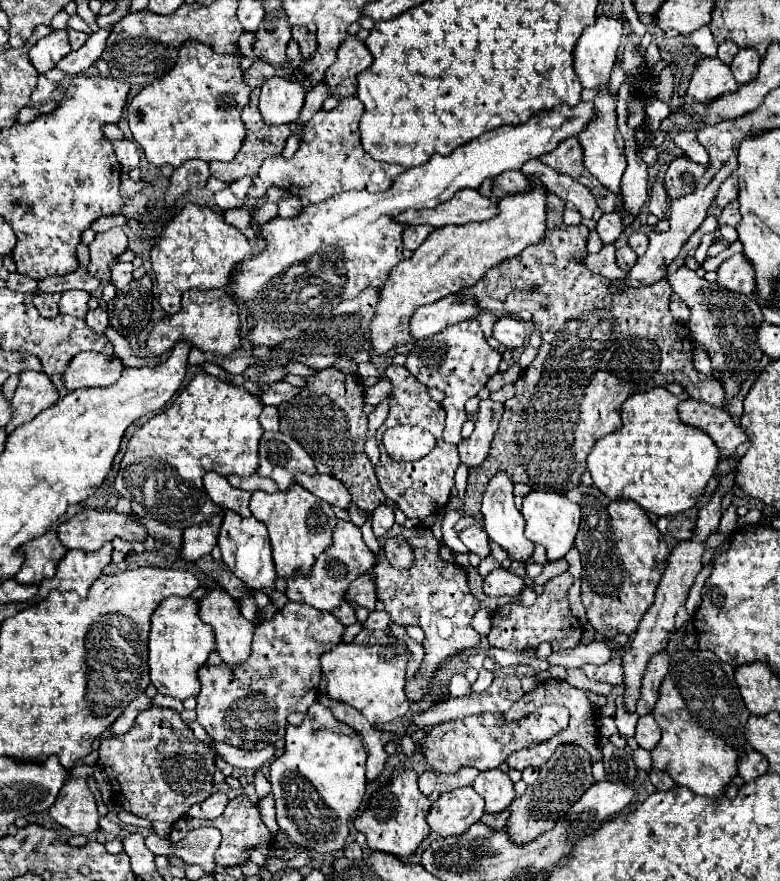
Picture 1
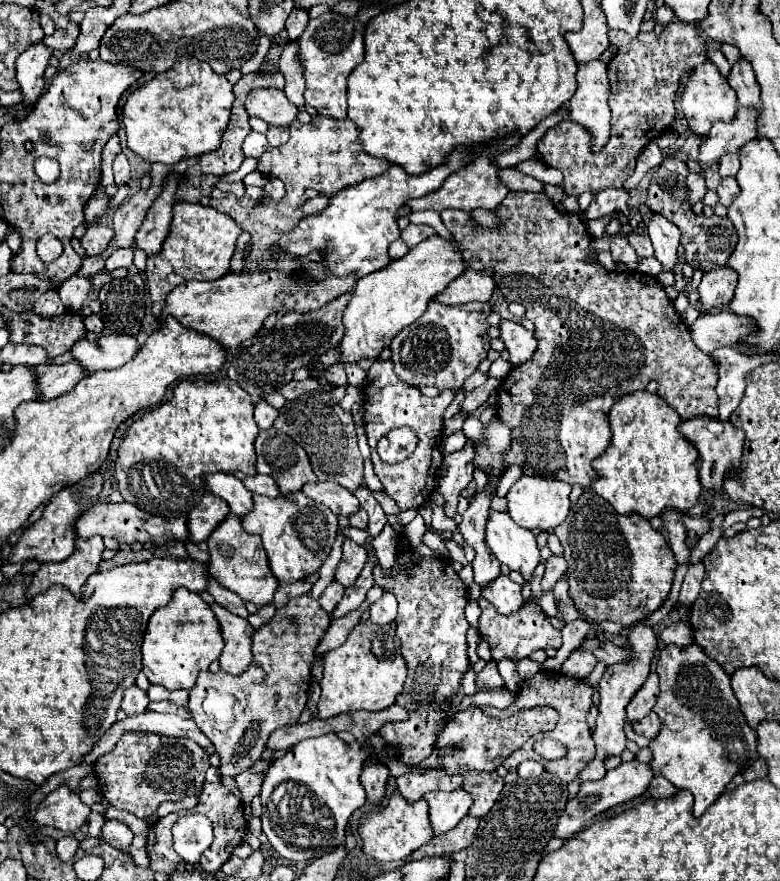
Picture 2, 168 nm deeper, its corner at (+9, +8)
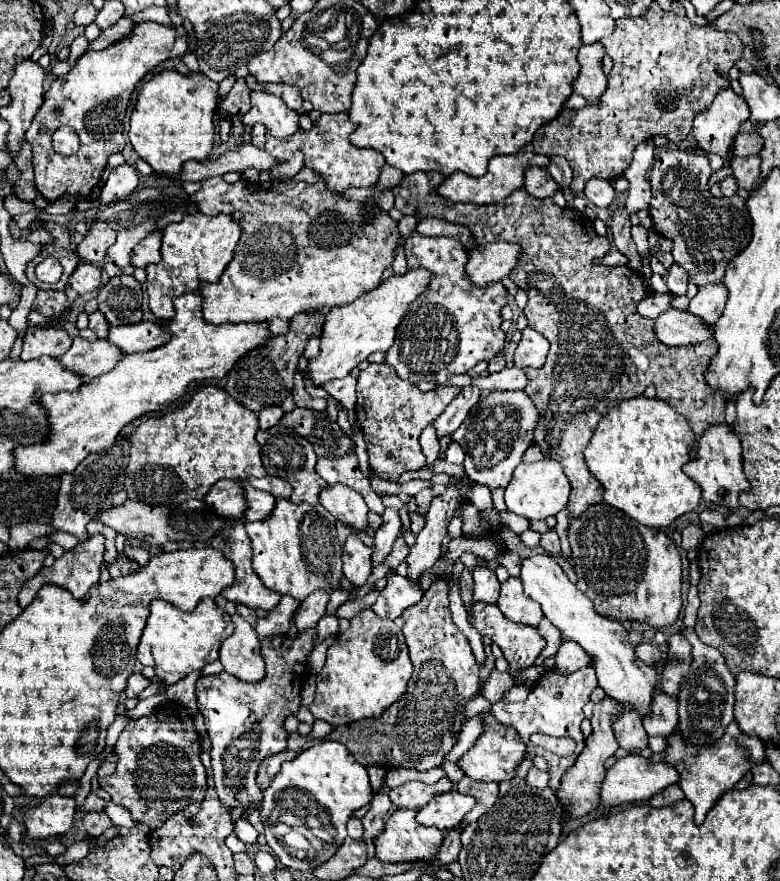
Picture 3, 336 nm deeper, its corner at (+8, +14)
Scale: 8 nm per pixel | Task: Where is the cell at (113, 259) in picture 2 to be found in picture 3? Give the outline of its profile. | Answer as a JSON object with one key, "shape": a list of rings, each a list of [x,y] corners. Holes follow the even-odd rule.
{"shape":[[[168,184],[162,188],[142,188],[126,200],[120,200],[116,204],[108,204],[96,212],[94,220],[108,222],[108,226],[112,224],[112,230],[116,232],[116,242],[114,242],[114,246],[108,248],[108,256],[118,266],[128,266],[132,248],[142,238],[146,238],[148,234],[152,234],[156,230],[164,230],[172,222],[180,222],[186,214],[192,214],[192,212],[198,212],[196,204],[192,202],[192,196],[186,194],[180,184]]]}

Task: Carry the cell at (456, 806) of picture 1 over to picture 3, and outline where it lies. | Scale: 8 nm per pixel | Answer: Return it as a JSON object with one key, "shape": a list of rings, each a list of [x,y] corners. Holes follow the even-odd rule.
{"shape":[[[446,792],[434,796],[432,802],[418,810],[416,822],[420,822],[422,826],[436,826],[440,830],[448,830],[458,826],[474,804],[476,802],[472,796],[464,796],[460,792]]]}

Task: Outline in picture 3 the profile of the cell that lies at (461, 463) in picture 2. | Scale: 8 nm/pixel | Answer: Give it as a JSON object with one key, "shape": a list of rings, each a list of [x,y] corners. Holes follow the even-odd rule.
{"shape":[[[448,484],[448,490],[430,502],[430,510],[426,516],[426,526],[416,536],[416,544],[410,548],[406,556],[408,564],[408,578],[418,582],[418,578],[434,566],[440,558],[440,544],[446,536],[446,526],[452,520],[454,510],[460,506],[462,494],[460,486]]]}

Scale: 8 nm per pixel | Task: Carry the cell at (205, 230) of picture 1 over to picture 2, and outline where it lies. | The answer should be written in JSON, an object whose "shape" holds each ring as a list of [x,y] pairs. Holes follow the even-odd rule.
{"shape":[[[177,202],[173,206],[171,232],[165,238],[161,250],[147,258],[147,284],[153,300],[153,314],[159,318],[167,294],[189,280],[219,280],[229,272],[229,262],[235,252],[237,236],[241,228],[231,220],[231,216],[217,212],[215,208],[205,208],[201,204]]]}

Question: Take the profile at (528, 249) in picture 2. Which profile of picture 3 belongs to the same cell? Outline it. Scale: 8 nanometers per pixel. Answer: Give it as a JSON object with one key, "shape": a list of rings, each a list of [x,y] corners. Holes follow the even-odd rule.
{"shape":[[[412,172],[408,174],[400,186],[396,186],[396,208],[404,214],[416,216],[416,218],[442,218],[448,222],[462,224],[470,228],[470,232],[476,236],[478,244],[490,244],[490,242],[516,242],[524,248],[524,254],[520,256],[518,266],[512,270],[510,280],[528,292],[528,306],[524,308],[524,314],[528,318],[528,326],[536,332],[544,334],[544,338],[550,342],[550,352],[546,358],[546,364],[538,370],[526,370],[526,376],[530,378],[530,384],[524,388],[524,392],[532,398],[536,408],[540,410],[540,424],[534,430],[534,444],[542,448],[542,452],[558,460],[564,466],[564,472],[572,484],[568,512],[570,518],[578,518],[588,506],[602,502],[602,486],[600,482],[588,472],[584,462],[584,448],[588,446],[592,432],[596,430],[598,420],[616,404],[622,400],[628,400],[632,396],[640,396],[650,384],[656,386],[658,394],[656,398],[670,404],[676,412],[680,412],[696,436],[702,436],[706,428],[724,424],[724,400],[720,396],[712,394],[712,388],[704,382],[704,370],[708,368],[708,362],[712,354],[716,354],[716,344],[690,344],[680,348],[670,348],[656,340],[654,336],[654,320],[642,318],[636,312],[636,302],[648,296],[648,286],[640,278],[636,270],[630,270],[628,266],[604,266],[602,258],[610,250],[610,242],[594,232],[592,220],[584,216],[582,212],[576,212],[572,208],[560,208],[550,198],[538,200],[526,194],[526,190],[516,190],[506,200],[498,204],[466,204],[466,202],[452,202],[442,198],[436,188],[442,184],[440,174],[436,172]]]}

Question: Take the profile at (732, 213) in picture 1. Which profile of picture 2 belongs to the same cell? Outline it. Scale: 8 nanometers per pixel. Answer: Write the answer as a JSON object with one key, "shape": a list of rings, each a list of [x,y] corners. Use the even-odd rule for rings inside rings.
{"shape":[[[725,178],[725,180],[721,180],[717,192],[719,192],[719,204],[729,206],[729,204],[737,198],[737,194],[739,194],[737,180],[735,180],[735,178]]]}

